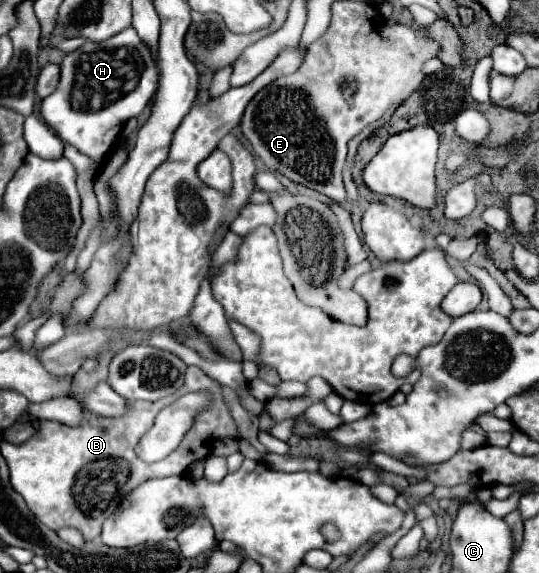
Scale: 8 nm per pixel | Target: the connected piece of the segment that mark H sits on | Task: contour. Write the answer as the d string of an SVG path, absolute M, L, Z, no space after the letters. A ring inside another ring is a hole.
M133 27L117 33L113 39L95 43L85 41L79 49L67 53L61 61L61 81L57 85L57 91L49 95L45 101L41 101L41 115L45 123L57 131L57 135L73 145L79 153L87 155L91 161L95 161L95 169L103 165L107 155L119 145L119 135L125 127L125 123L131 117L139 117L143 109L151 103L155 91L157 91L157 67L151 55L151 49L147 43L143 43Z

